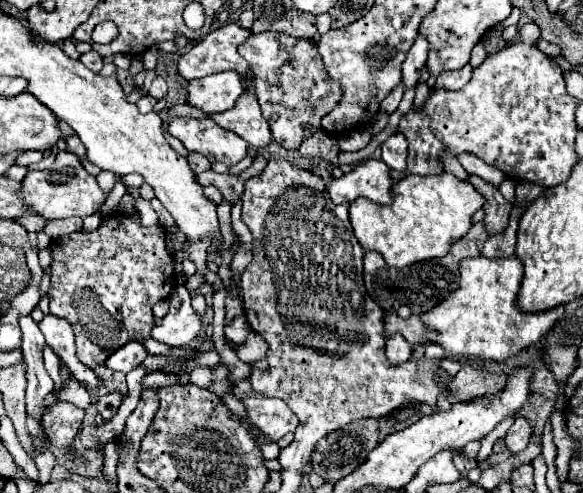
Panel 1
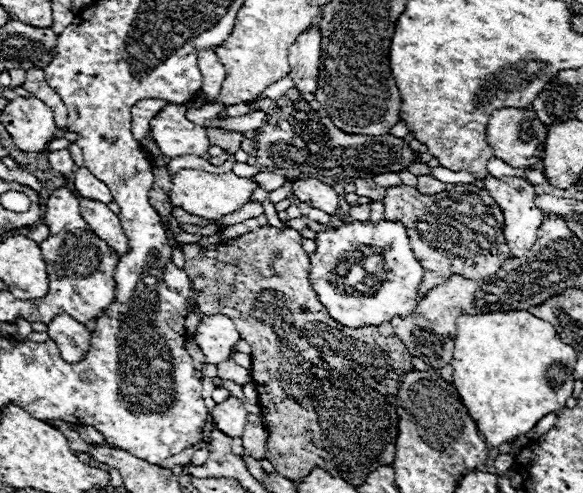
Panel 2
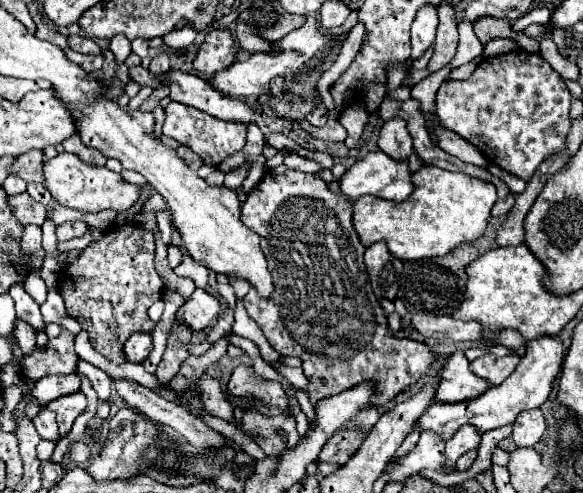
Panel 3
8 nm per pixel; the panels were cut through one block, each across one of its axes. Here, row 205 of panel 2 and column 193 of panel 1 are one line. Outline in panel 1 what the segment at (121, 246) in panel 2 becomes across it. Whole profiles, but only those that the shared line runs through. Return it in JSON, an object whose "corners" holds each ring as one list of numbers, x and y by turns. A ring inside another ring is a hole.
{"corners":[[236,70,196,78,188,84,188,104,206,114,230,110,246,90,244,80,248,78,240,76]]}

